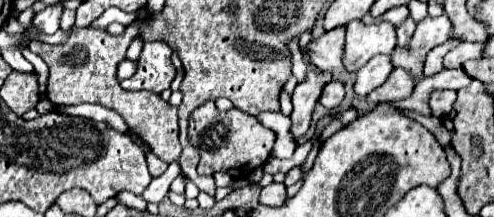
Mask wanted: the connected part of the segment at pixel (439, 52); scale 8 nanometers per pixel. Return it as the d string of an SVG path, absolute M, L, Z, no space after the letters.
M450 39L439 45L439 47L435 47L435 49L427 55L423 75L425 75L425 77L431 77L431 75L435 75L435 73L443 71L443 59L445 57L445 53L455 48L460 43L461 41L458 39Z

